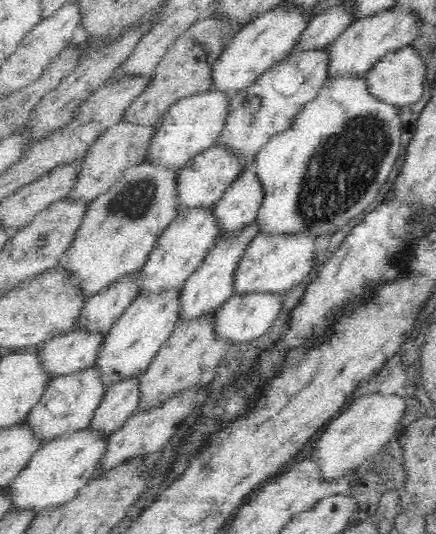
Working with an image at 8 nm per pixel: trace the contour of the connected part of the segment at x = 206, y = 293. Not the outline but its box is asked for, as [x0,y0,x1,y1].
[179,222,258,322]

